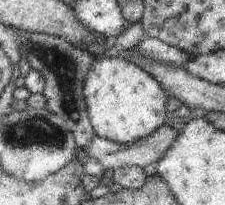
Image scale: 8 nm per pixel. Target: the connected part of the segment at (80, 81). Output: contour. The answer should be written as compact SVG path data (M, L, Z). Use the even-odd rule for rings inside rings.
M16 29L18 34L18 53L24 57L32 70L36 70L45 81L43 89L47 109L61 117L74 136L77 147L83 148L96 136L92 127L84 93L86 76L96 57L82 48L74 47L65 39L42 32L31 32Z

